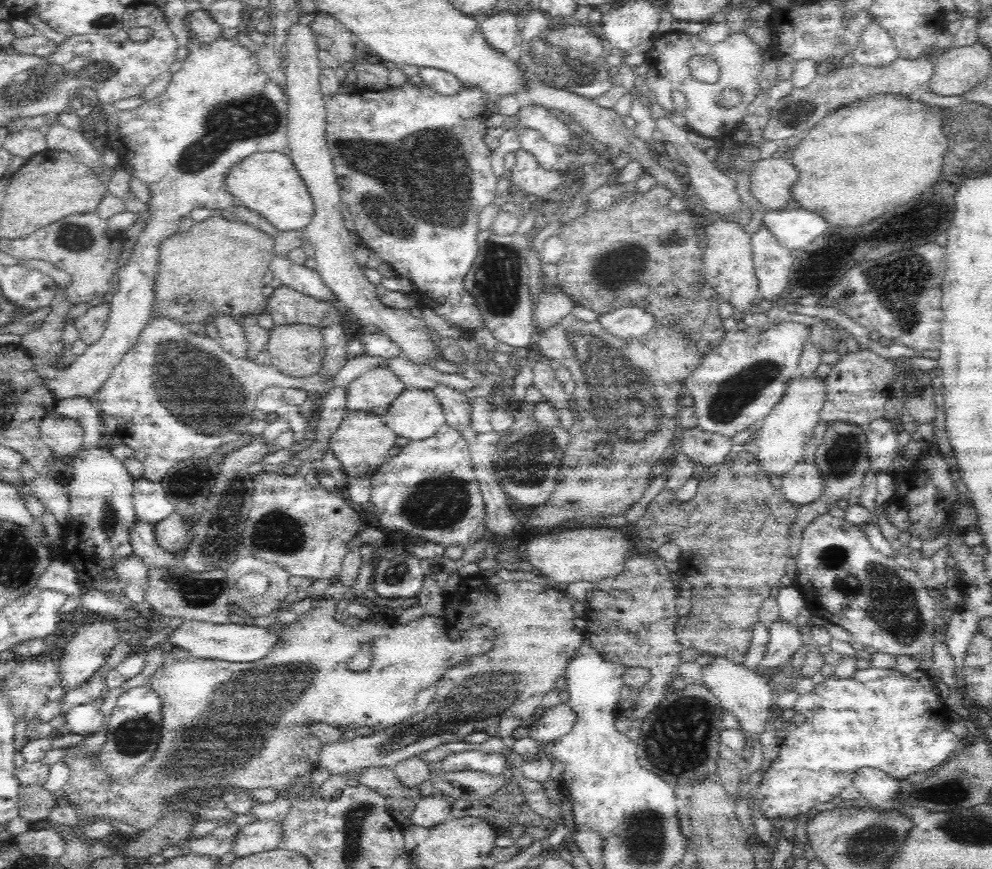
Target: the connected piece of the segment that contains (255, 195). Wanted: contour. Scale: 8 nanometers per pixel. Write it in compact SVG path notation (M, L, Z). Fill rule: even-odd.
M255 152L228 172L226 188L237 203L258 212L281 232L302 230L312 222L316 205L289 155L281 152Z

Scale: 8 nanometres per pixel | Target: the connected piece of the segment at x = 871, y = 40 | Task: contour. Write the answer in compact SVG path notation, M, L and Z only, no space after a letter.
M876 22L868 26L860 38L858 48L852 54L858 64L872 68L884 68L901 56L892 37Z

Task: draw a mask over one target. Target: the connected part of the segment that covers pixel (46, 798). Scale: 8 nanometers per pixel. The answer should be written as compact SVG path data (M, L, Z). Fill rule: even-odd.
M44 787L22 788L19 794L19 816L31 824L48 819L57 806L54 801L57 794L49 792Z

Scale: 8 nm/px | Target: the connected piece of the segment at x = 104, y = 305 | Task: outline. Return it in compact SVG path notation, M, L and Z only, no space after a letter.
M102 300L98 306L92 306L82 316L76 313L74 325L80 335L79 340L88 346L94 344L104 333L110 312L111 304Z

